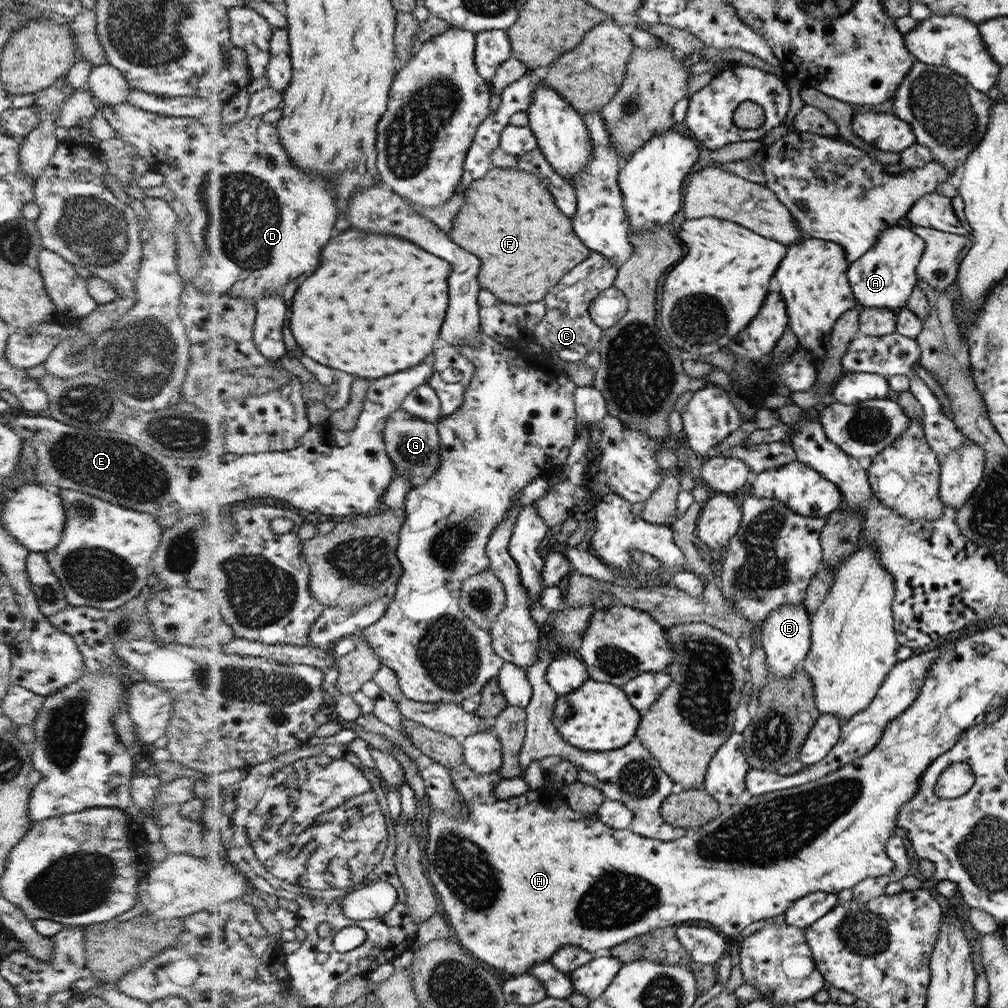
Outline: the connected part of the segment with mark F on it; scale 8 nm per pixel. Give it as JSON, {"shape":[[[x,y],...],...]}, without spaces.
{"shape":[[[492,167],[484,175],[484,180],[480,178],[472,182],[466,190],[464,206],[458,212],[452,238],[458,246],[466,246],[466,250],[474,250],[474,254],[482,258],[482,288],[494,290],[502,303],[526,305],[542,302],[550,288],[554,288],[566,272],[584,262],[592,252],[576,238],[570,218],[556,208],[548,188],[537,174],[515,167]]]}

